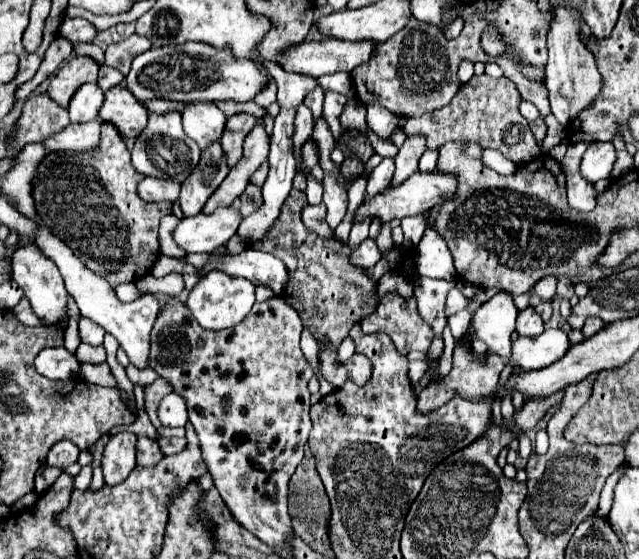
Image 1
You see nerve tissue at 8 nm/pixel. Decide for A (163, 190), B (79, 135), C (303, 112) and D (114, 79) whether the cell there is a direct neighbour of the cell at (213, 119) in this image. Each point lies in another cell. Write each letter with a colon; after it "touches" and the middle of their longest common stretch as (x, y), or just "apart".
A: apart
B: apart
C: apart
D: apart

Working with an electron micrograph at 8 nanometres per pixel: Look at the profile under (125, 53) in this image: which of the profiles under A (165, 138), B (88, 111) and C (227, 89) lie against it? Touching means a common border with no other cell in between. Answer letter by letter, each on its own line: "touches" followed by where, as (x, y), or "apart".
A: apart
B: apart
C: touches (134, 58)

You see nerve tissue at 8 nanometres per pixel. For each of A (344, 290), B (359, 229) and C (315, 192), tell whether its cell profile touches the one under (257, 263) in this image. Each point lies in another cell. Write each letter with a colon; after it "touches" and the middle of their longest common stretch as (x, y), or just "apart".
A: touches (278, 258)
B: apart
C: apart

